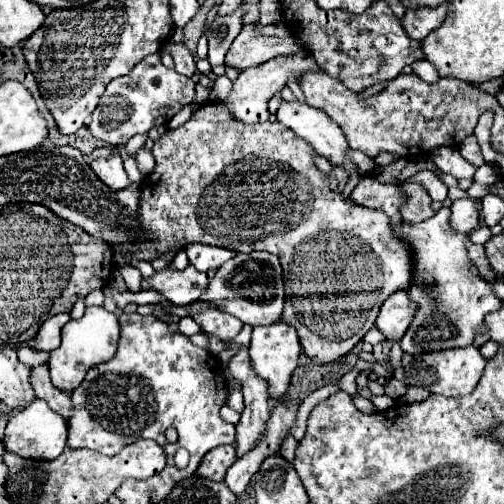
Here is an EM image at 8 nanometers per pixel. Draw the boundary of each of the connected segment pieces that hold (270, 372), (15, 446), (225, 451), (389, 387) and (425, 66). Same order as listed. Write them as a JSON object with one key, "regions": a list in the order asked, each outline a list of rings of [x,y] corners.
{"regions":[[[[279,320],[279,322],[269,324],[269,326],[253,328],[251,346],[249,346],[251,364],[257,372],[257,376],[261,376],[269,382],[269,396],[271,398],[279,398],[287,392],[287,384],[289,384],[289,378],[291,378],[291,372],[297,366],[299,354],[301,354],[299,336],[297,336],[297,330],[291,324],[285,324],[285,322]]],[[[35,398],[29,406],[13,412],[9,416],[7,430],[5,430],[5,440],[3,442],[5,442],[7,450],[11,450],[11,452],[15,452],[15,454],[19,454],[23,458],[53,460],[67,446],[67,422],[63,420],[63,416],[59,416],[53,410],[49,410],[45,400]]],[[[227,444],[227,446],[217,446],[213,452],[209,452],[197,474],[199,476],[205,476],[209,480],[215,480],[215,482],[221,482],[225,478],[225,472],[229,468],[229,464],[233,464],[235,460],[235,444]]],[[[395,378],[387,380],[387,384],[385,384],[385,394],[391,396],[393,400],[397,400],[399,396],[403,396],[405,392],[407,392],[407,386],[405,386],[403,382],[399,382],[399,380],[395,380]]],[[[419,60],[419,62],[413,62],[413,72],[421,78],[421,80],[425,80],[425,82],[435,82],[435,80],[439,80],[441,76],[439,76],[439,72],[427,62],[427,60]]]]}

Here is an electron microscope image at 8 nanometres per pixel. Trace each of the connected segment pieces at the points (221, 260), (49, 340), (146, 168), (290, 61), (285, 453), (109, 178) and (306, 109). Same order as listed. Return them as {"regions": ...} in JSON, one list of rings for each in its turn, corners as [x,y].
{"regions":[[[[189,244],[189,248],[185,248],[185,252],[189,256],[189,262],[201,272],[219,268],[237,254],[237,252],[231,252],[229,248],[217,248],[217,246],[209,246],[209,244],[207,246],[205,244]]],[[[67,312],[63,314],[55,314],[51,316],[37,332],[37,338],[31,342],[31,346],[35,350],[45,350],[51,352],[61,344],[61,328],[71,320],[71,316]]],[[[141,148],[139,152],[137,152],[137,168],[139,168],[139,172],[141,172],[141,176],[149,176],[151,172],[153,172],[153,168],[155,168],[155,162],[153,162],[153,156],[151,156],[151,152],[149,150],[145,150],[145,148]]],[[[279,56],[279,58],[273,58],[269,62],[263,62],[261,66],[255,66],[255,68],[247,68],[247,70],[241,70],[237,80],[233,82],[233,88],[229,92],[229,98],[225,98],[221,104],[231,112],[231,116],[243,124],[255,124],[255,122],[267,122],[269,120],[269,110],[267,110],[267,102],[277,94],[281,92],[281,88],[285,86],[289,74],[295,74],[301,76],[303,72],[307,70],[317,70],[317,62],[313,60],[313,56],[291,56],[291,58],[285,58],[285,56]]],[[[288,436],[283,442],[281,447],[280,455],[283,456],[288,462],[293,462],[295,459],[295,452],[297,449],[298,442],[293,436]]],[[[111,154],[109,158],[97,158],[91,162],[91,168],[113,190],[121,190],[131,184],[131,180],[125,174],[123,160],[119,154]]],[[[283,100],[277,110],[277,120],[291,128],[305,142],[309,142],[319,156],[325,156],[331,164],[343,166],[349,176],[357,172],[351,160],[345,156],[347,140],[339,124],[325,112],[319,112],[317,108],[301,100]]]]}

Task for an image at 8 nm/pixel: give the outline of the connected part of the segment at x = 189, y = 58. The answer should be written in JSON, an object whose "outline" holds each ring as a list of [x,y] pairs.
{"outline":[[[169,44],[167,50],[171,52],[171,56],[175,60],[175,70],[179,74],[193,76],[197,72],[195,70],[195,58],[193,58],[193,54],[189,52],[189,48],[185,44]]]}

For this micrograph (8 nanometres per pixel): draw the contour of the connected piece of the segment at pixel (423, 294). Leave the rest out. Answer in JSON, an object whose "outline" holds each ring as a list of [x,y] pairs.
{"outline":[[[442,207],[425,222],[403,224],[395,230],[395,236],[409,246],[413,256],[413,284],[405,292],[417,304],[417,312],[401,338],[401,348],[409,354],[473,344],[477,330],[485,326],[485,316],[503,306],[503,300],[493,294],[491,284],[473,266],[465,248],[467,234],[457,232],[449,224],[449,216],[451,210]]]}

